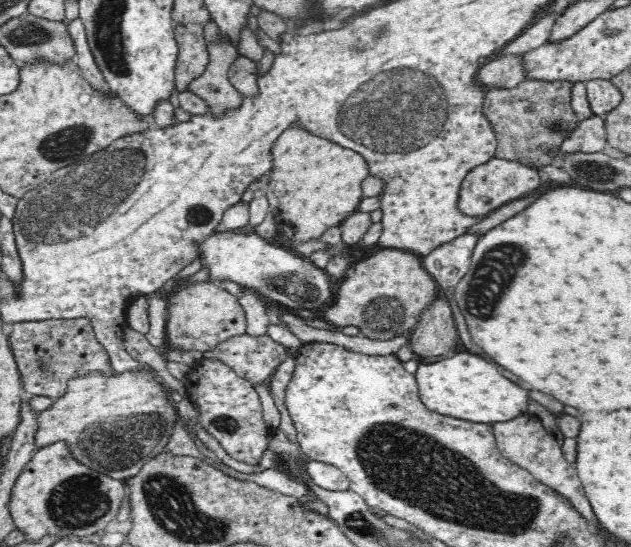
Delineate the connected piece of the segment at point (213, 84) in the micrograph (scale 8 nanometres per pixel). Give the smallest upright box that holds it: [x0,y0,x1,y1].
[189,20,242,115]

